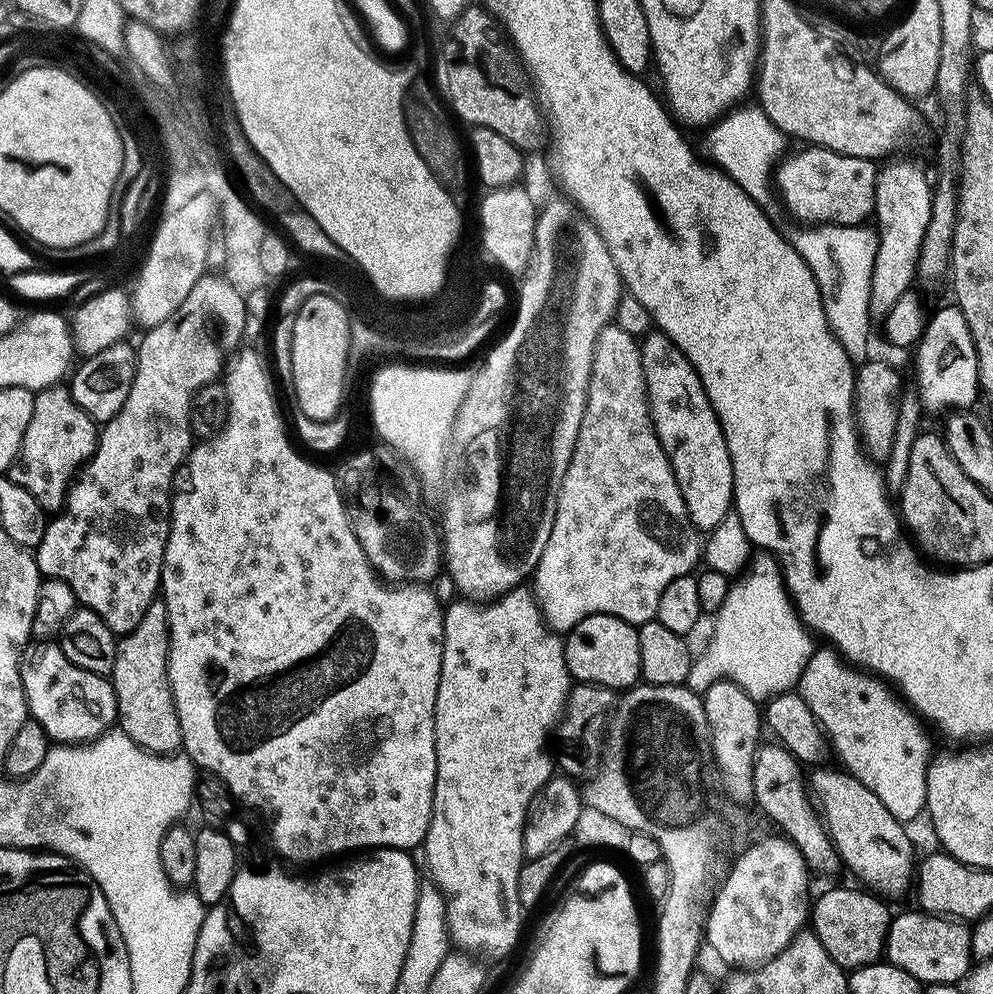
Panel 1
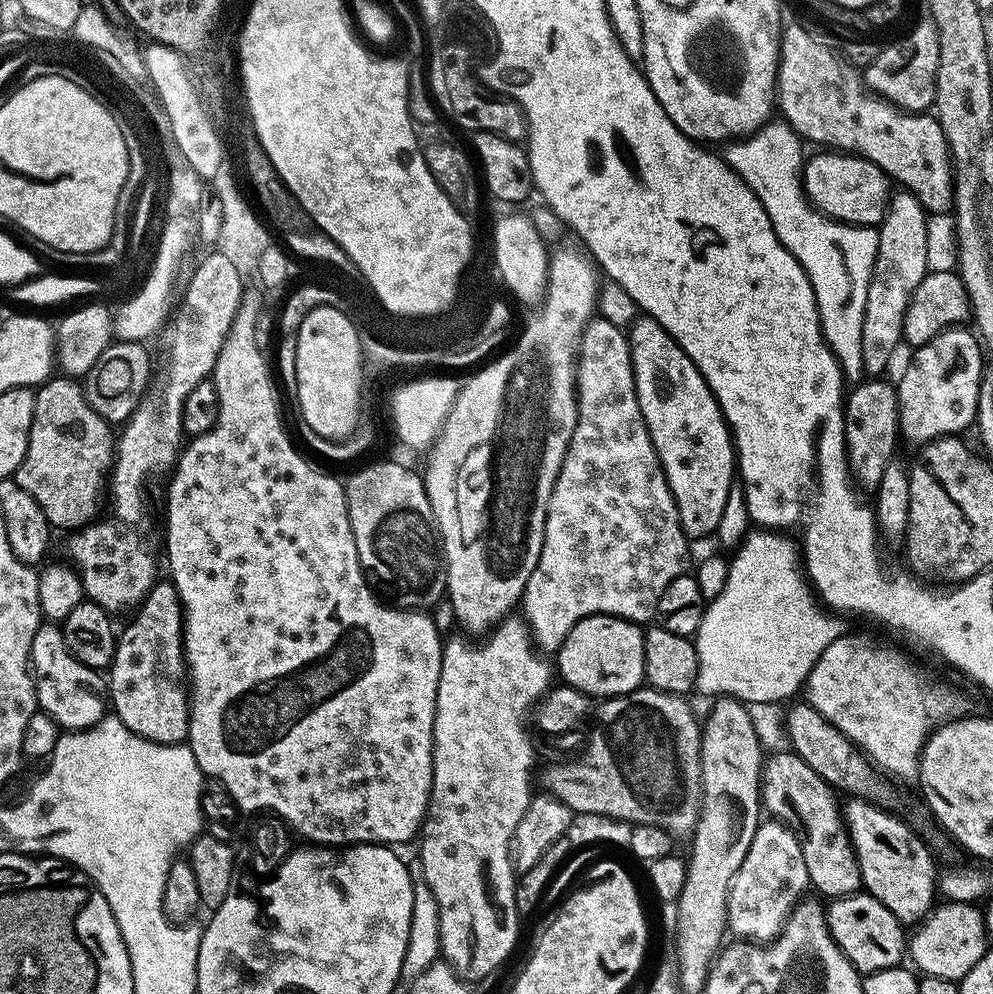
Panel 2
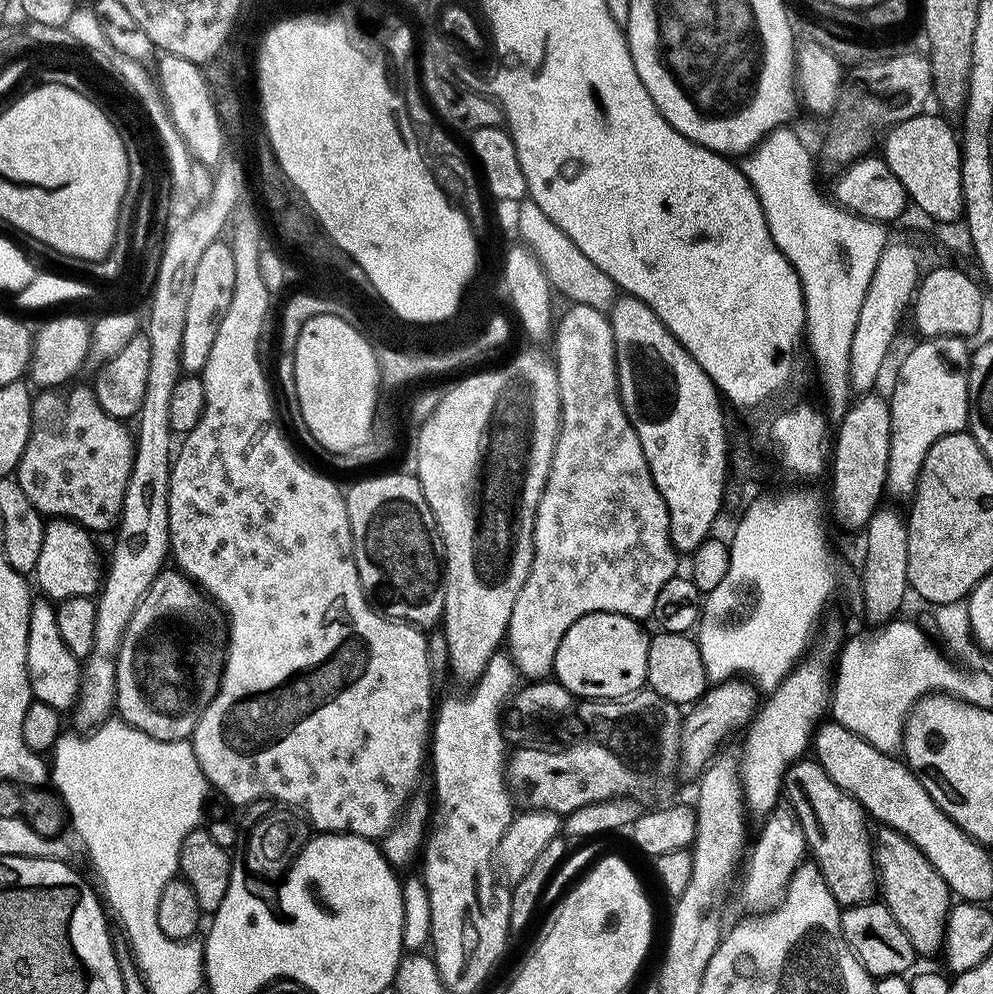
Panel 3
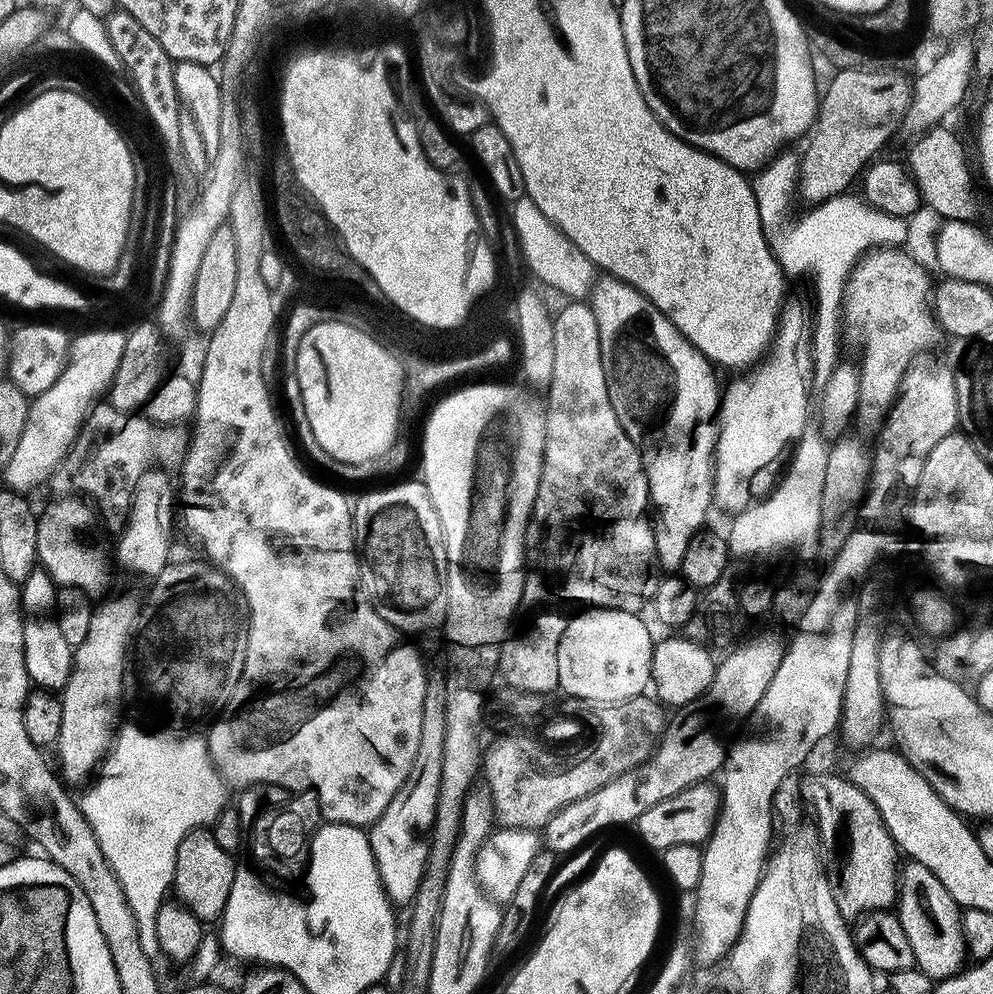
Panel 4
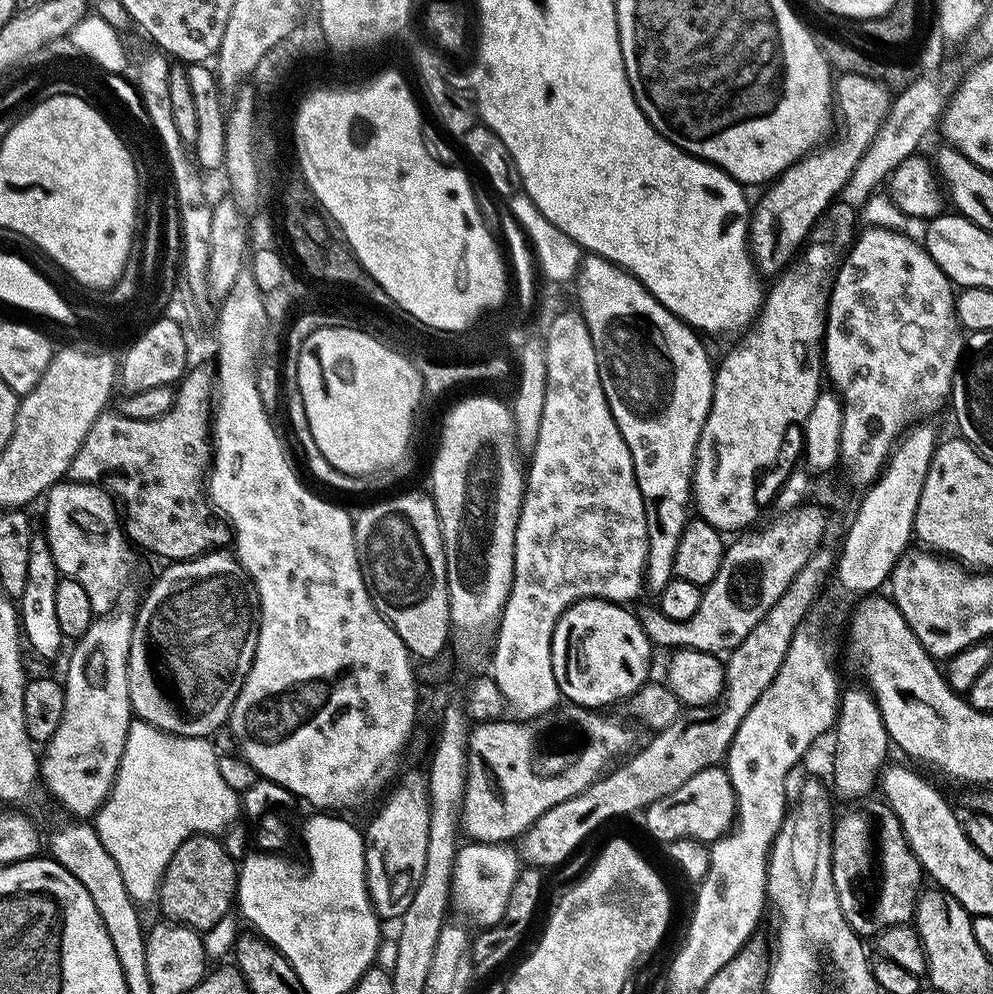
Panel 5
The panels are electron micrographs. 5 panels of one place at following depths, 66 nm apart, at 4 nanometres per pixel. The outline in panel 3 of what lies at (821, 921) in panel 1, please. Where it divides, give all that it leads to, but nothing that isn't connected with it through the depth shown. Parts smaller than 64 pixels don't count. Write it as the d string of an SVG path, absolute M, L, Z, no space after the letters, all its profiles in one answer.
M883 902L852 904L849 908L845 907L840 913L840 929L844 941L848 943L850 950L869 976L904 976L913 971L912 963L918 960L918 953L914 950L910 938L906 938L906 930L898 926L894 914L890 914Z

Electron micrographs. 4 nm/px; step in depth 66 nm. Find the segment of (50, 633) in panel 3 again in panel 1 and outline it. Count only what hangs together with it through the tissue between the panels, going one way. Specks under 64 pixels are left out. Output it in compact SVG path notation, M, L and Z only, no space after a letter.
M40 638L35 642L29 642L24 647L24 653L20 659L20 677L28 703L28 714L31 719L42 726L49 741L61 744L87 744L96 740L109 731L117 723L116 719L116 695L112 689L112 681L109 677L99 676L90 670L82 670L82 666L74 666L66 654L62 654L59 643L52 638Z

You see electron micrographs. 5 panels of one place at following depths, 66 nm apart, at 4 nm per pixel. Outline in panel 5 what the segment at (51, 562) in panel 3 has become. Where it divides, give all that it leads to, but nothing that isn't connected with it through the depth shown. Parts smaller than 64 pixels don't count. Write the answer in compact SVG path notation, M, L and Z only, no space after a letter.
M75 482L56 483L48 489L46 499L42 534L48 539L61 577L78 582L86 590L93 613L113 611L132 576L134 551L122 527L117 501L97 484Z

